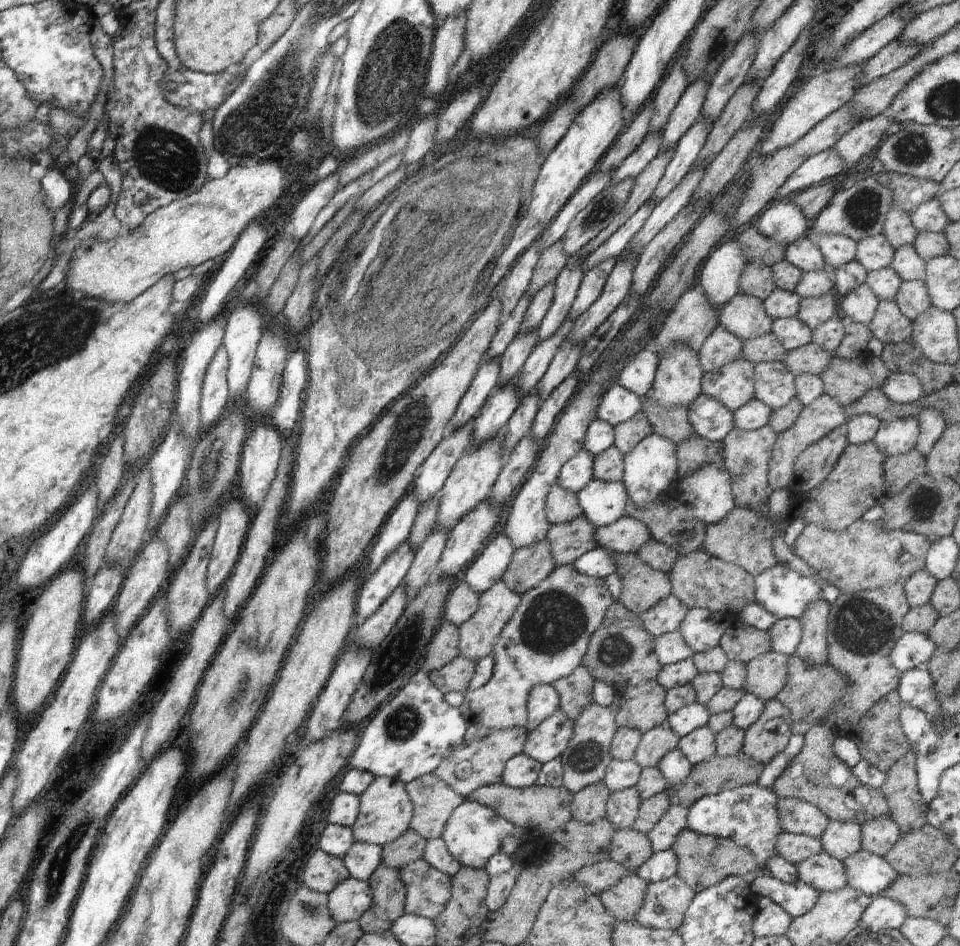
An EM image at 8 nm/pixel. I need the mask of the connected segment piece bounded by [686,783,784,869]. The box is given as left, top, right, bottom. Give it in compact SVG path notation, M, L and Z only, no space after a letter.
M758 783L723 790L708 795L690 805L687 814L687 828L702 835L712 835L734 840L738 846L753 852L760 869L766 867L766 860L776 852L778 836L784 833L780 826L780 816L776 810L777 796L772 789L760 788Z

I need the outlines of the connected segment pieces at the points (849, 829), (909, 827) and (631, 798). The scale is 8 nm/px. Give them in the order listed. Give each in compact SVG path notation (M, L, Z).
M829 821L819 839L822 850L841 861L862 849L862 829L852 821Z
M909 750L886 772L881 786L888 802L888 816L894 820L902 835L919 831L927 824L927 803L920 794L916 772L916 754Z
M636 787L612 792L607 798L607 819L613 824L614 830L632 829L640 812L641 798Z

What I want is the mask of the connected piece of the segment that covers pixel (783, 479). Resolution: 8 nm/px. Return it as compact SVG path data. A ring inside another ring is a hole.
M826 393L816 398L812 404L803 406L798 420L784 432L777 433L774 448L768 461L767 481L770 491L795 487L793 466L800 453L811 444L818 442L823 436L828 436L834 428L846 424L847 420L848 416L844 412L844 407Z

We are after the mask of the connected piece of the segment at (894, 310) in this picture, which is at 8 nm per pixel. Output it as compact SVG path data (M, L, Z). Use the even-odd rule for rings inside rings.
M882 300L878 304L872 322L868 324L874 337L886 344L910 342L913 321L906 318L895 301Z

